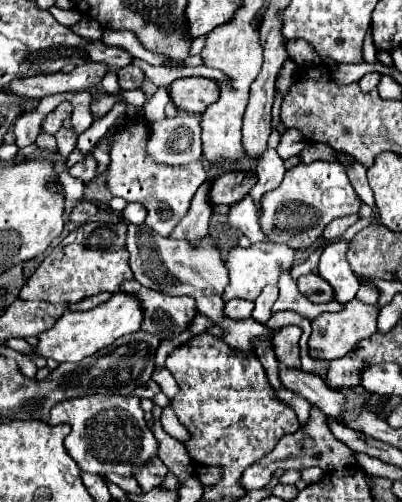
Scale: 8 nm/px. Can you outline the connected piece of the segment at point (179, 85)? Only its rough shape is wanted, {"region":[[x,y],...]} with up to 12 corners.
{"region":[[183,77],[171,83],[177,109],[201,113],[217,101],[217,81]]}

